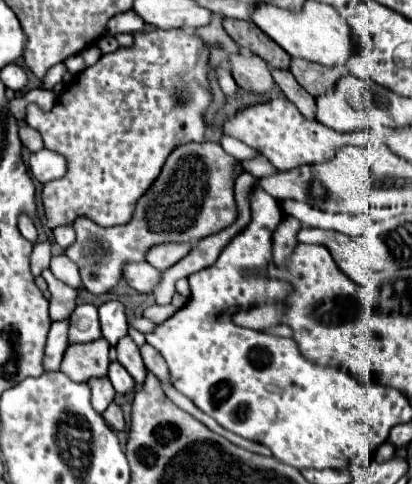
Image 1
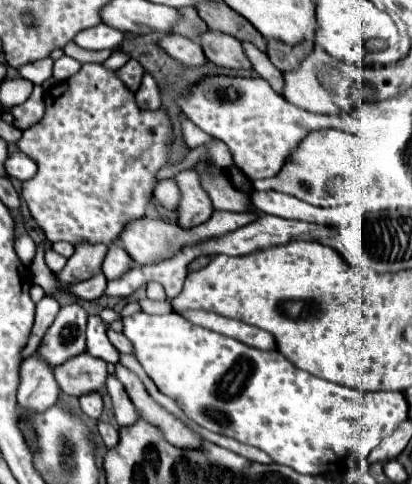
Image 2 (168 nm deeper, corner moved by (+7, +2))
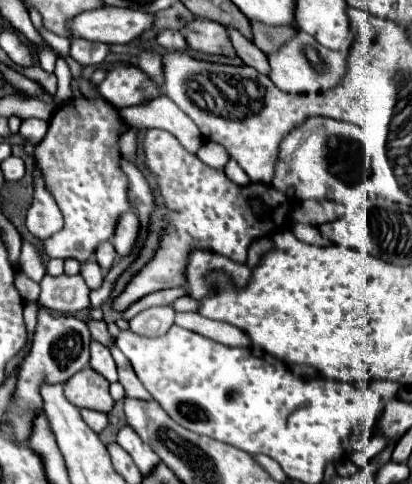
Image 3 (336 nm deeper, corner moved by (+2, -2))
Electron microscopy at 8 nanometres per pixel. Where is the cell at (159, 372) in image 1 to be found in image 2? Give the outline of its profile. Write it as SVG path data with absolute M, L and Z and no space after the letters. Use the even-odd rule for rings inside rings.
M107 329L107 337L109 341L113 343L113 347L117 351L125 351L125 353L133 353L133 347L129 347L129 339L125 339L125 335L113 331L113 329Z

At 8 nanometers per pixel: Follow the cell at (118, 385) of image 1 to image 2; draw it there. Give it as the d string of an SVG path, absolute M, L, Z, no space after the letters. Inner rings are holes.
M115 375L107 377L107 391L113 399L113 409L115 409L115 419L119 427L129 427L137 421L137 411L133 411L133 405L129 399L125 399L125 391L121 391L121 383L117 383Z

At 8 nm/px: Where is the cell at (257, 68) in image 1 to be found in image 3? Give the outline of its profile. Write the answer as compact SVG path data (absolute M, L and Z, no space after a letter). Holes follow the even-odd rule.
M194 19L186 27L186 41L188 41L190 49L206 53L206 55L236 57L236 51L228 37L228 29L216 21Z

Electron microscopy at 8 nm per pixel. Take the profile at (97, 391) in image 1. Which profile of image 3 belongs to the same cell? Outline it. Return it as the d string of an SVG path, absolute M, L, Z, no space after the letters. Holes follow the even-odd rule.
M80 409L82 419L88 423L90 429L94 429L96 433L100 433L106 425L108 425L108 415L102 411L90 411L90 409Z

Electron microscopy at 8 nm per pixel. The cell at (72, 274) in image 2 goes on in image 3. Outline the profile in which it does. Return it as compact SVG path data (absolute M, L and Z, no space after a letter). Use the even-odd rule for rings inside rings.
M44 275L40 281L40 305L60 311L60 313L76 313L80 309L90 307L90 289L86 287L82 275Z

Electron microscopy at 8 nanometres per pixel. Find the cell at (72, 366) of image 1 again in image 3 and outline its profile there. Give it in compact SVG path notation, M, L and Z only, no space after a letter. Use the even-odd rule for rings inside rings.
M86 367L84 371L78 371L78 375L72 375L64 383L64 395L70 403L76 407L86 407L86 409L96 409L108 413L114 405L110 393L108 393L106 379L102 375L94 373L92 367Z

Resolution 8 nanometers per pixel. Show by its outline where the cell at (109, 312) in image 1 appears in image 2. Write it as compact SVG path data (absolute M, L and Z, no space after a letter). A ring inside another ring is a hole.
M91 315L87 323L87 353L91 357L103 359L105 363L115 365L117 363L117 349L105 339L105 323L99 319L99 315Z

